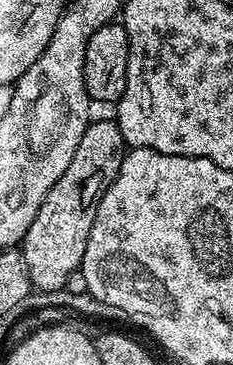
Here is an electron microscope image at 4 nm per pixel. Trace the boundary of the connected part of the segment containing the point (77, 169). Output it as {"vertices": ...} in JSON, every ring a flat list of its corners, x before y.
{"vertices":[[106,118,91,121,86,127,80,144,76,144,76,156,72,164,64,168,64,176,52,184,36,220,22,237,20,249,26,271,30,277,31,287,38,290,67,289,73,274,79,273,84,260,84,248,88,248,88,236,92,232,92,220,96,216,98,201,102,191,112,184,116,172,120,172,122,158,128,147,120,132,117,121]]}

